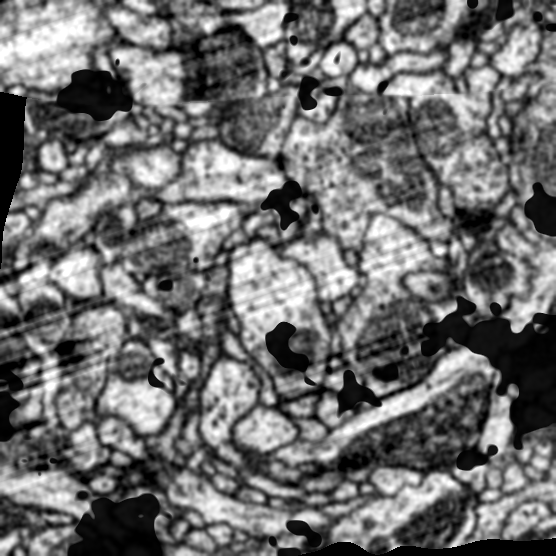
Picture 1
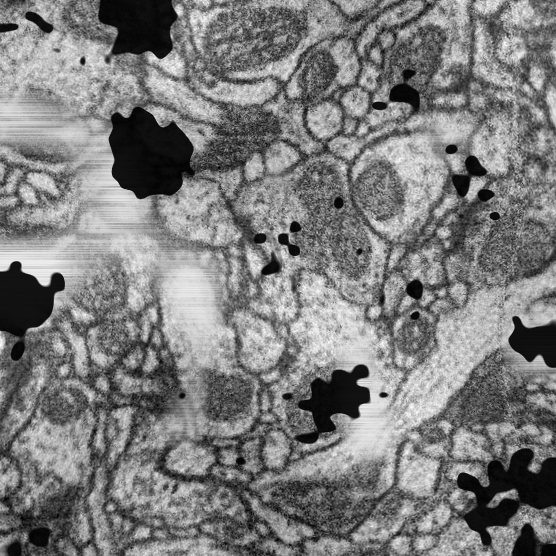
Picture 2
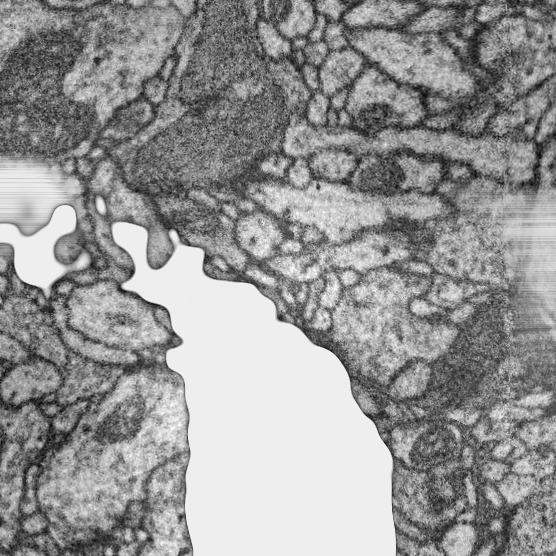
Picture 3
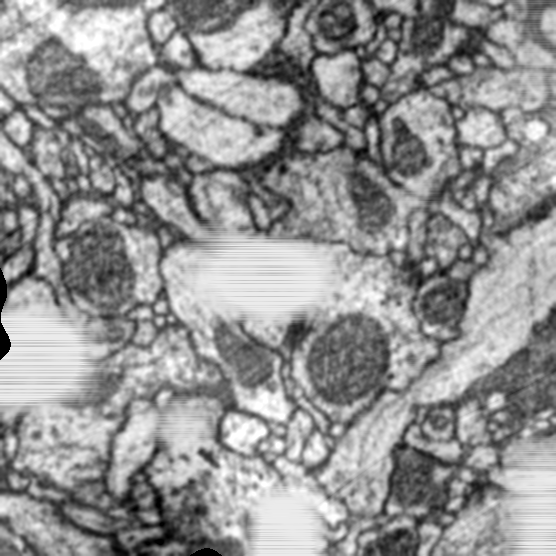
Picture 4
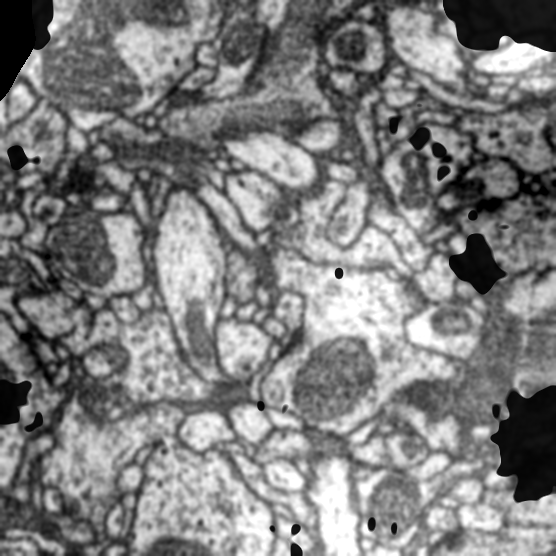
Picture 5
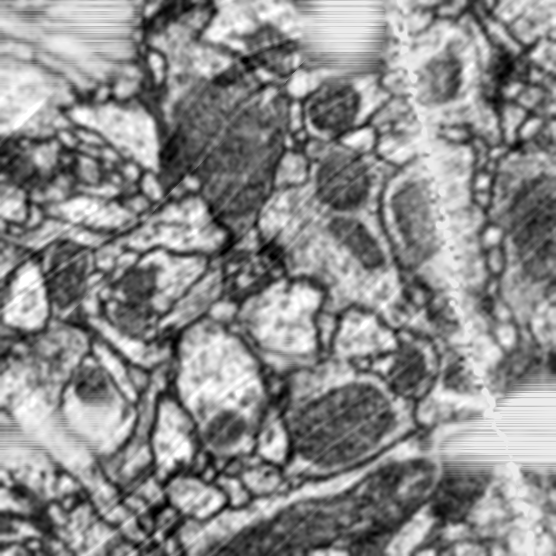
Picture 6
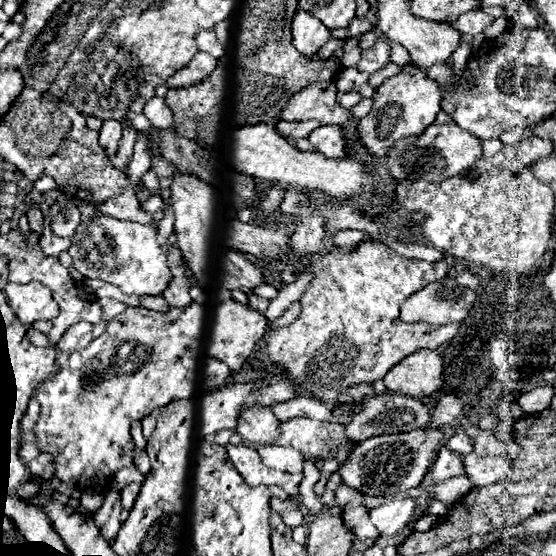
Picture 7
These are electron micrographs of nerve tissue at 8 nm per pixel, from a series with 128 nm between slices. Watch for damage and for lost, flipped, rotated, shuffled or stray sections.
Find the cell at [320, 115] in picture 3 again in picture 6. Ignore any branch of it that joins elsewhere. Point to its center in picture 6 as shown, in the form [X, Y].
[392, 112]

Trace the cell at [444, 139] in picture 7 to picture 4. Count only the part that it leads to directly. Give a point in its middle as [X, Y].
[482, 128]

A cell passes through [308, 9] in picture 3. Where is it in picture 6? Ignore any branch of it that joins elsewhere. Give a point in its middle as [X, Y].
[346, 105]

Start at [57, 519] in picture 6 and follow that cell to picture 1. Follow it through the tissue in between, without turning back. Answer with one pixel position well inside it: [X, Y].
[103, 484]

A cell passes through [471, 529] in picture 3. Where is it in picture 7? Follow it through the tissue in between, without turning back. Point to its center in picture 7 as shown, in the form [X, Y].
[395, 516]

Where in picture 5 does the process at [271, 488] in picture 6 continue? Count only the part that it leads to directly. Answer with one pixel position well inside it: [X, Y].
[285, 444]

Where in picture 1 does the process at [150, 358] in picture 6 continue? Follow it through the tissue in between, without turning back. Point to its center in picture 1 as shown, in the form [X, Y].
[120, 288]

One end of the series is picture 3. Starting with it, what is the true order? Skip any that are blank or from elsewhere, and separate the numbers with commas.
3, 7, 5, 4, 2, 1, 6

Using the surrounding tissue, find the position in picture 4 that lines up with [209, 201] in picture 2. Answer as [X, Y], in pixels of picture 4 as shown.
[220, 199]

